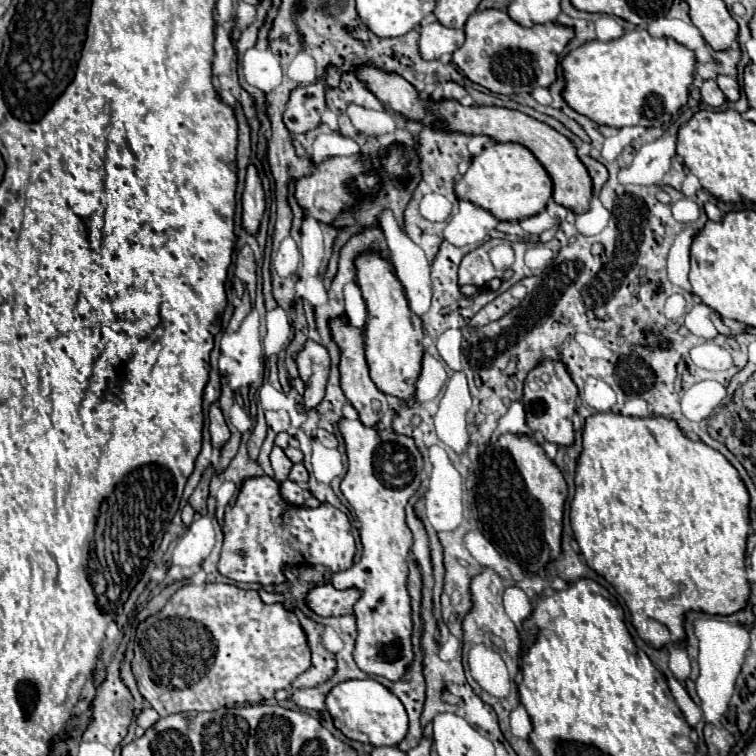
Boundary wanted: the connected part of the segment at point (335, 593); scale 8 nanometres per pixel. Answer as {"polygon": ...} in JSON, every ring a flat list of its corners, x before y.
{"polygon":[[326,583,322,587,314,587,308,593,308,605,322,617,330,617,330,615,336,617,336,615,352,613,352,605,356,603,358,597,360,593,344,593,334,589,330,583]]}

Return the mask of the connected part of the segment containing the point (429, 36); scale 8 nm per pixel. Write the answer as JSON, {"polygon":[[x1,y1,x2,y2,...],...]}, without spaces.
{"polygon":[[438,21,420,27,418,47,420,47,420,55,426,61,440,59,442,55,454,53,462,43,464,43,462,29,448,29,444,25,440,25]]}

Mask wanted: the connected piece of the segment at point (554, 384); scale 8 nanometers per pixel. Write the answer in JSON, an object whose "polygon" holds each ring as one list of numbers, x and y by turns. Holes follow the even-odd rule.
{"polygon":[[542,361,532,369,526,377,524,383,524,407,526,407,526,423,532,431,540,431,546,441,552,441,556,445,570,445,574,441,574,429,572,429,572,415,576,411,576,397,578,397,578,387,572,381,566,365,562,361],[548,373,550,383,540,383,540,375]]}

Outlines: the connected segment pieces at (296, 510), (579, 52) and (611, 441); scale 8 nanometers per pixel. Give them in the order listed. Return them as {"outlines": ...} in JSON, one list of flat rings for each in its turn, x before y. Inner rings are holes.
{"outlines":[[[252,477,246,479,240,487,240,497,234,509,228,509,224,515,224,545,218,571,224,577,242,583,260,583,260,585,278,585,284,583,282,567,284,565,322,565,328,571,336,573,350,569,354,565,356,543,352,537,352,527,340,509,330,503,322,503,316,509,310,507,292,507,292,505,266,505,268,513,262,515,262,497,278,497,278,485,270,477],[248,547,254,549,254,557,248,561]],[[636,25,634,31,624,33,624,37,616,41,608,41,608,43,588,41,580,45,578,49,572,49,562,61,562,71,564,71,562,97,576,113,586,115,598,125,618,127,618,129,634,127,634,125,662,127,662,125,668,125,672,115,676,115,686,105,688,87,692,85,694,65,696,65,694,51,686,49,674,39,650,37,647,25,644,27]],[[596,413,586,419,582,431,582,453,576,461,576,495,570,503,570,523,574,539,580,545,580,551,586,563,614,585,618,595,626,601,632,613,632,625,638,635,652,647,680,643,684,639,684,611,704,611,710,615,728,615,744,607,748,599,748,581,746,581,746,535,748,535,748,491,742,483,736,467,716,449,708,447,702,441,692,441,686,437,678,423,666,417,626,417,622,413]]]}

